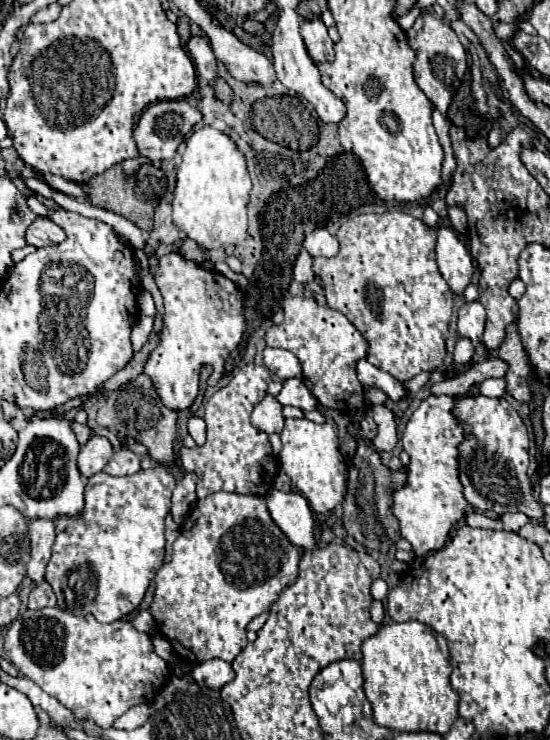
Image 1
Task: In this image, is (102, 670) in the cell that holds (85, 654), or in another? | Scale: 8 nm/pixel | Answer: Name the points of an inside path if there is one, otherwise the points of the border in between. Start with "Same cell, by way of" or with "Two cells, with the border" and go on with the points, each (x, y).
Same cell, by way of (101, 675)

